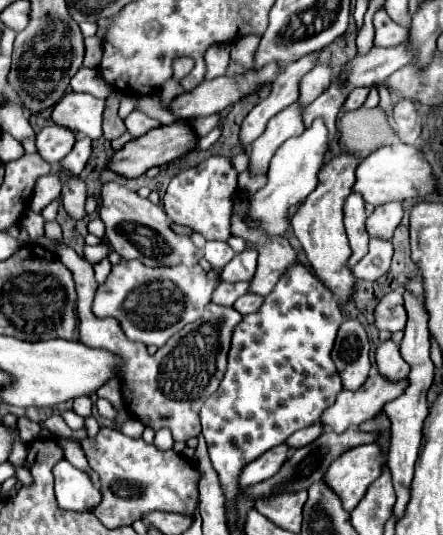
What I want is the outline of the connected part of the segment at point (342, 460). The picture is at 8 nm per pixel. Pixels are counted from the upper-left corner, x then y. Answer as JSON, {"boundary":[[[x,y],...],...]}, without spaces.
{"boundary":[[[366,443],[344,451],[326,469],[324,483],[340,497],[342,507],[352,511],[366,489],[376,477],[380,477],[384,465],[384,453],[376,443]]]}

